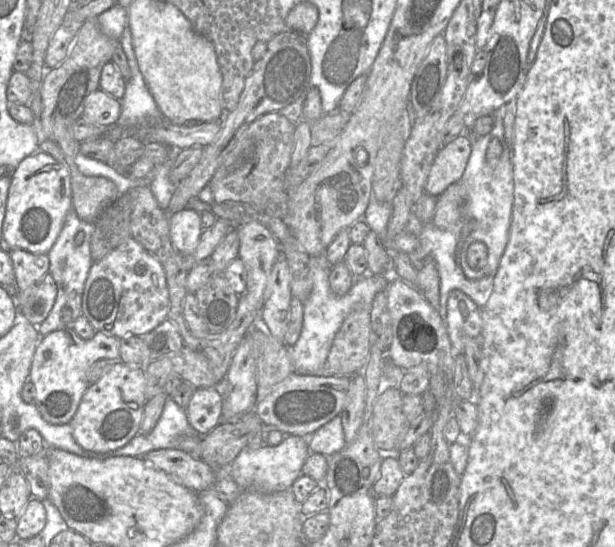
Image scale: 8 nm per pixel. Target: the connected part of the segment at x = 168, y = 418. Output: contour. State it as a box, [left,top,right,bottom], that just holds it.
[101,397,198,459]

